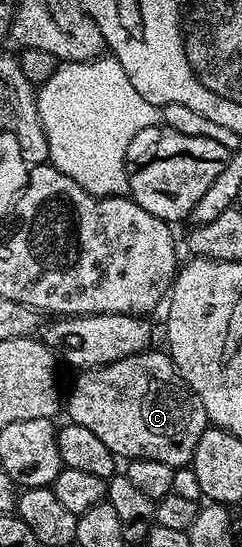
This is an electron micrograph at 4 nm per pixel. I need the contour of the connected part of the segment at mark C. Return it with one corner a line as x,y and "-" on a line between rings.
147,349
132,356
122,357
112,364
92,370
81,370
76,375
78,377
72,392
66,395
67,418
90,429
90,433
95,433
102,445
106,445
106,449
110,449
113,455
121,460
162,461
162,465
170,465
175,469
191,464
194,449
198,449
198,437
202,437
202,433
210,424
206,409
200,404
191,387
180,378
180,372
172,364
171,355
160,351

